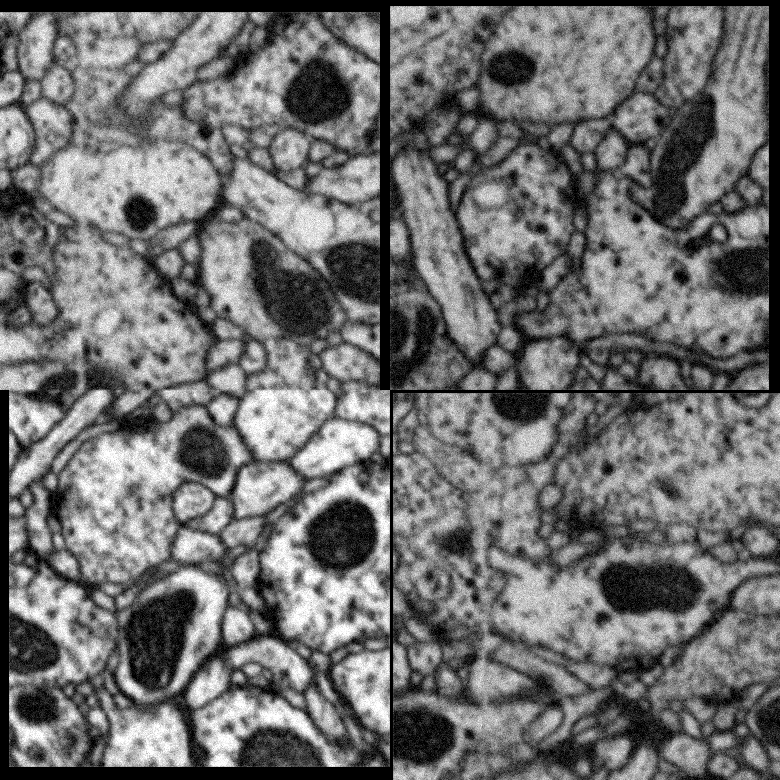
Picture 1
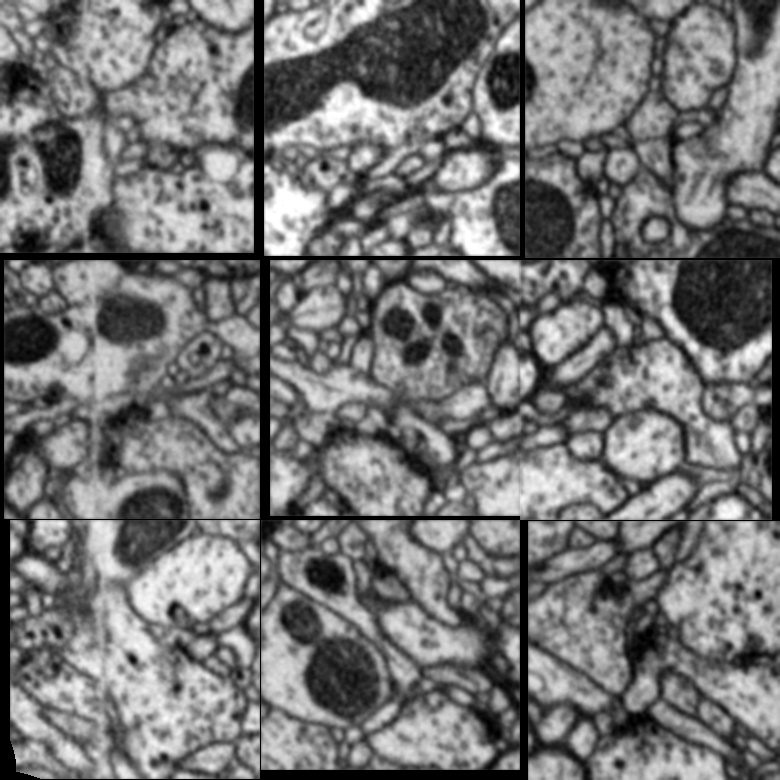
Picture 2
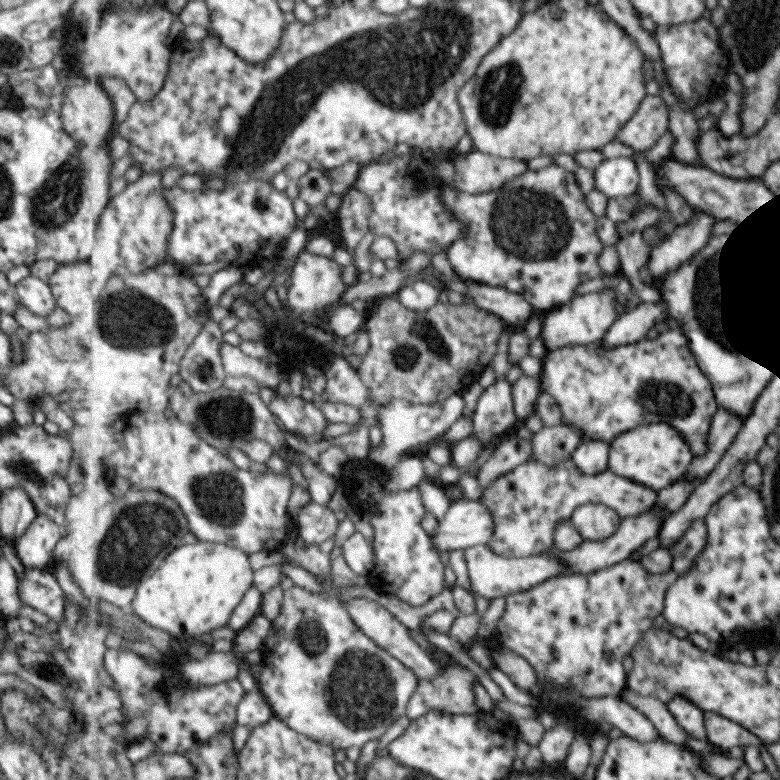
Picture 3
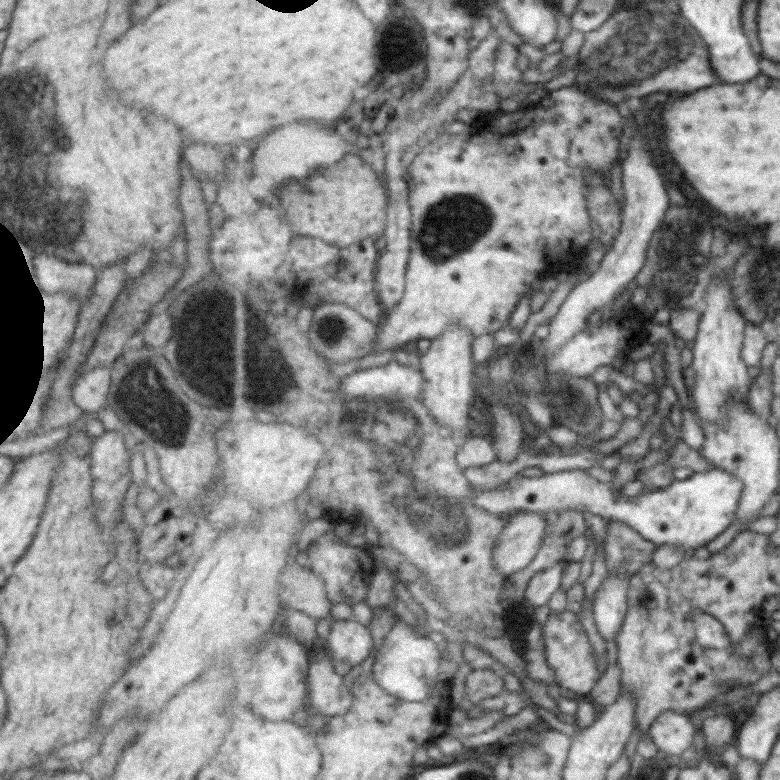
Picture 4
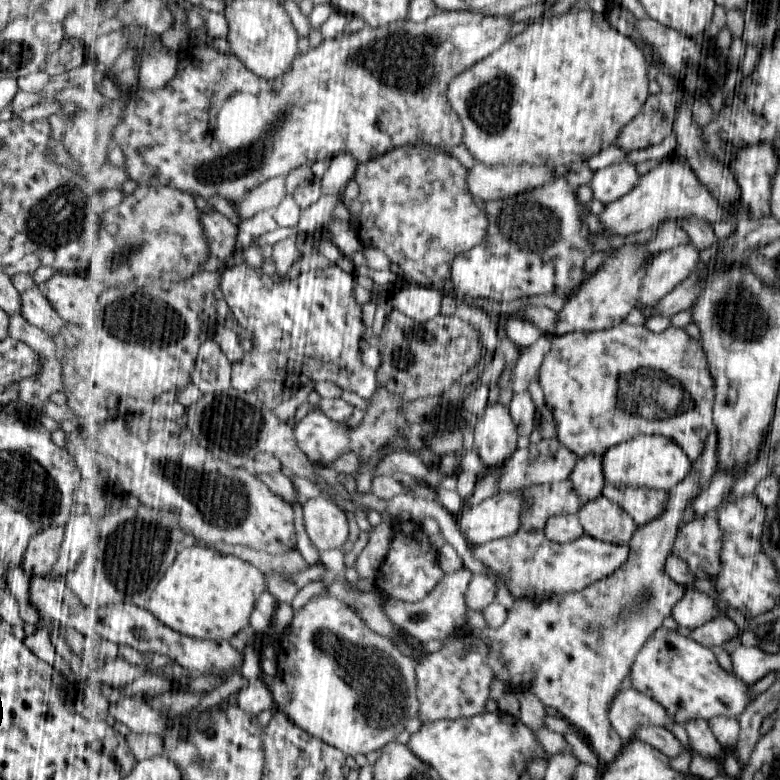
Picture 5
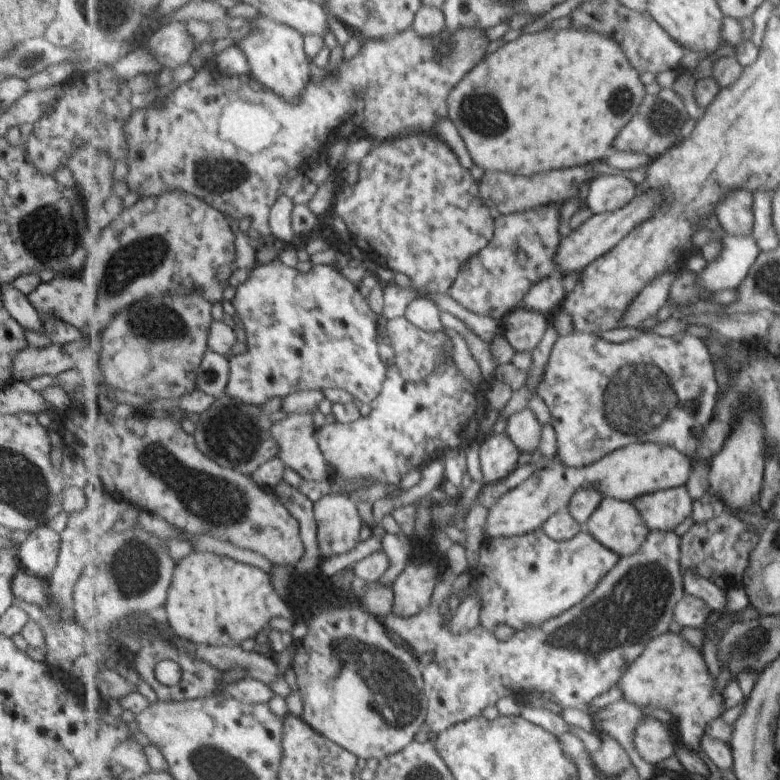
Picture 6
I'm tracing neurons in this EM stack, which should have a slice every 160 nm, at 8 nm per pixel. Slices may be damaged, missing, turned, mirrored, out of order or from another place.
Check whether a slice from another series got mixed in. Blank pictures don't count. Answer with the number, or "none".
4

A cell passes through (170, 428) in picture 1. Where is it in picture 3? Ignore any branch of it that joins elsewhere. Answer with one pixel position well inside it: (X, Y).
(527, 505)

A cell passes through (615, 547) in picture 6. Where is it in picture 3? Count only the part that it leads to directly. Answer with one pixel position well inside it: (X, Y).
(595, 521)

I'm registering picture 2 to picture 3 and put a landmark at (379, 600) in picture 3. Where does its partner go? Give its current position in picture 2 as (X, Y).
(379, 590)

